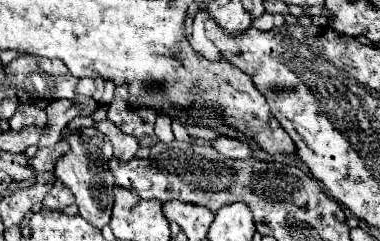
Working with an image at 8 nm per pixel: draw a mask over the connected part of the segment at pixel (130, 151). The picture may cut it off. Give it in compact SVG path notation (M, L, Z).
M100 120L94 124L96 128L100 128L102 134L106 134L110 138L110 142L114 144L114 156L120 160L132 160L136 150L140 148L140 140L134 136L124 134L114 122L110 120Z

